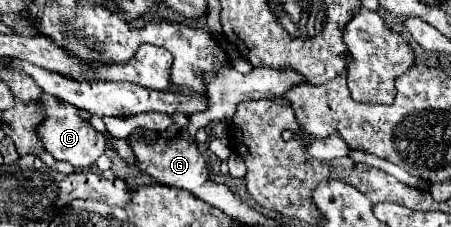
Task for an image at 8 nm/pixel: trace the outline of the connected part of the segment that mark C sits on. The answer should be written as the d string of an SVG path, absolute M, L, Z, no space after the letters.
M42 94L42 106L46 110L46 120L38 128L38 134L42 138L42 146L56 160L68 162L68 164L72 164L74 168L80 168L80 170L88 170L106 150L104 136L98 130L94 130L86 120L78 118L78 108L76 106L58 102L58 98L54 98L50 94Z

